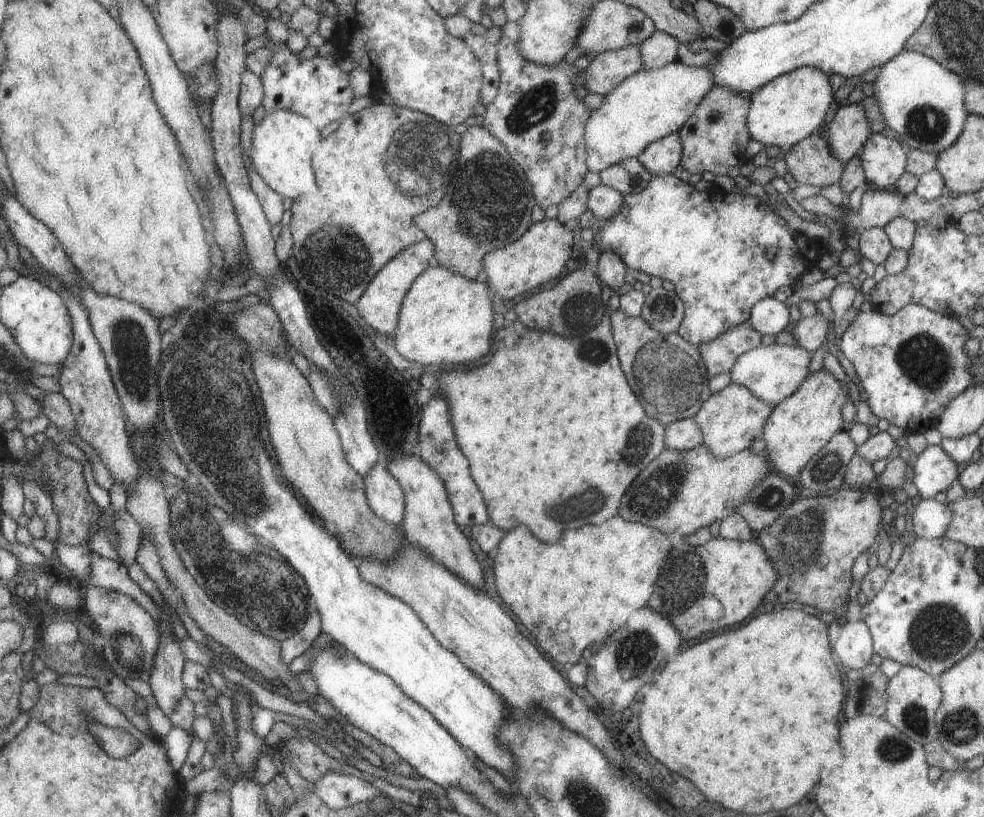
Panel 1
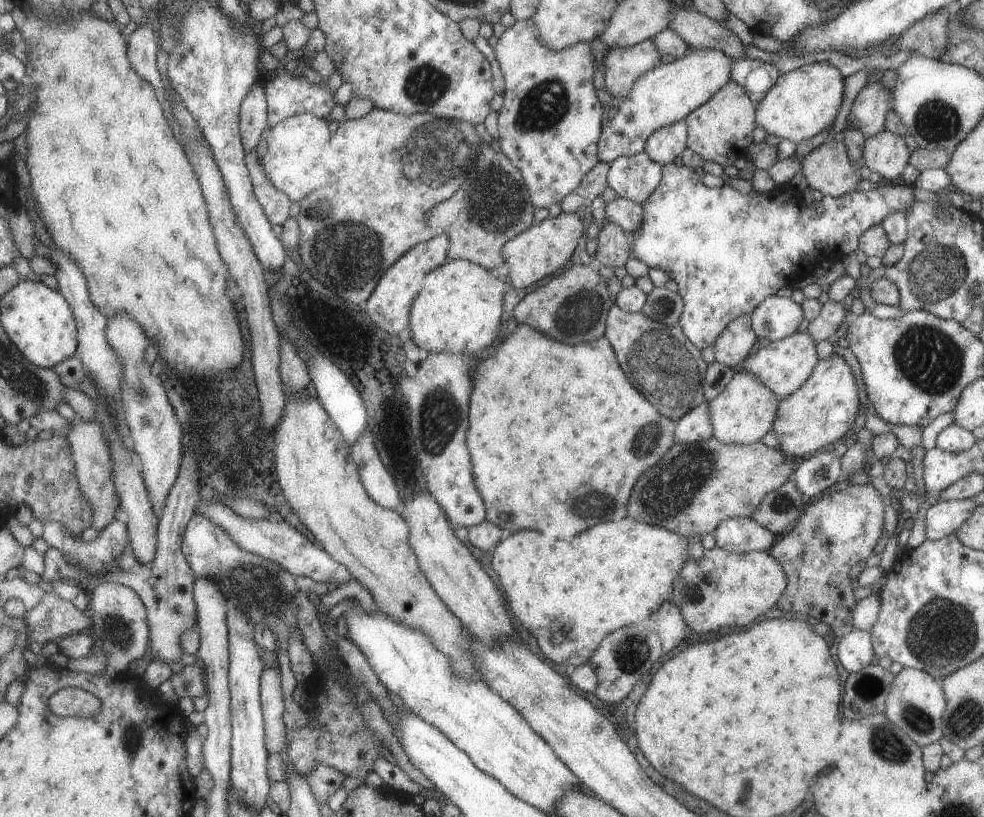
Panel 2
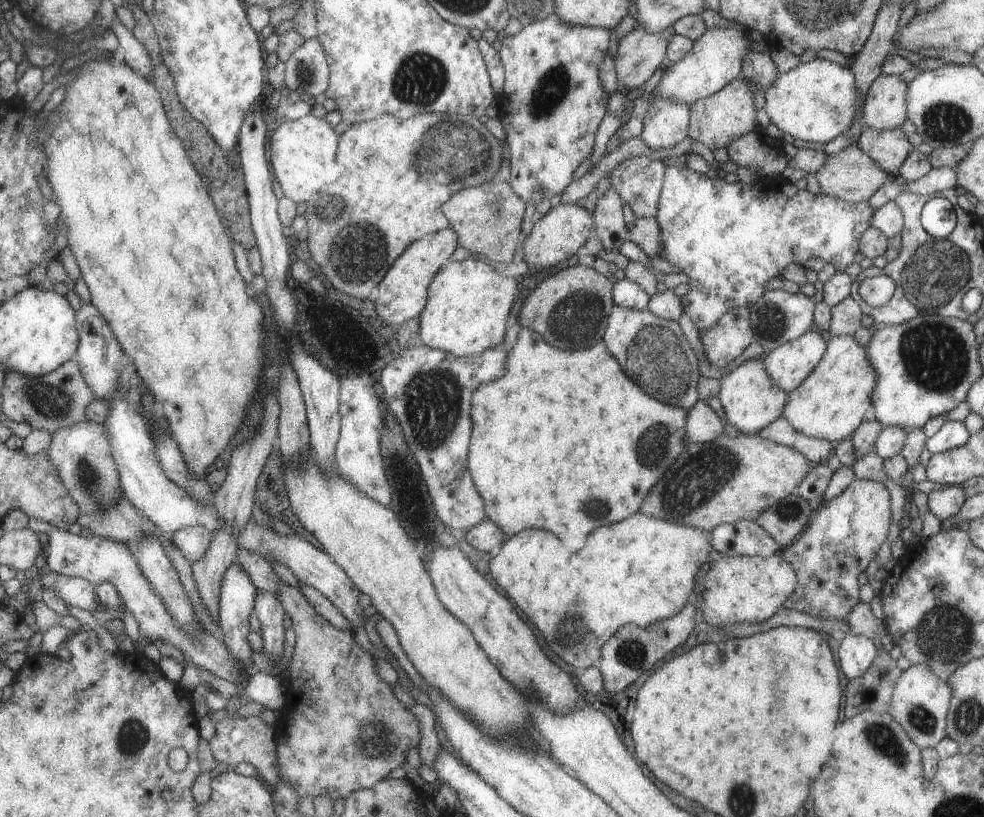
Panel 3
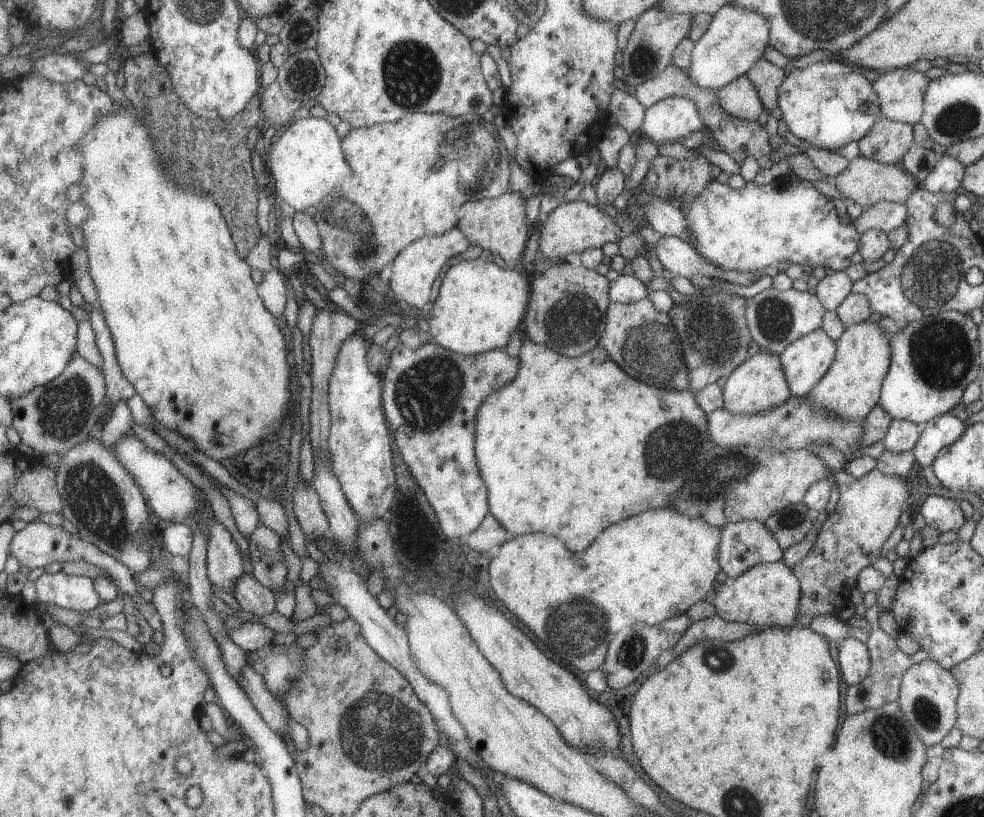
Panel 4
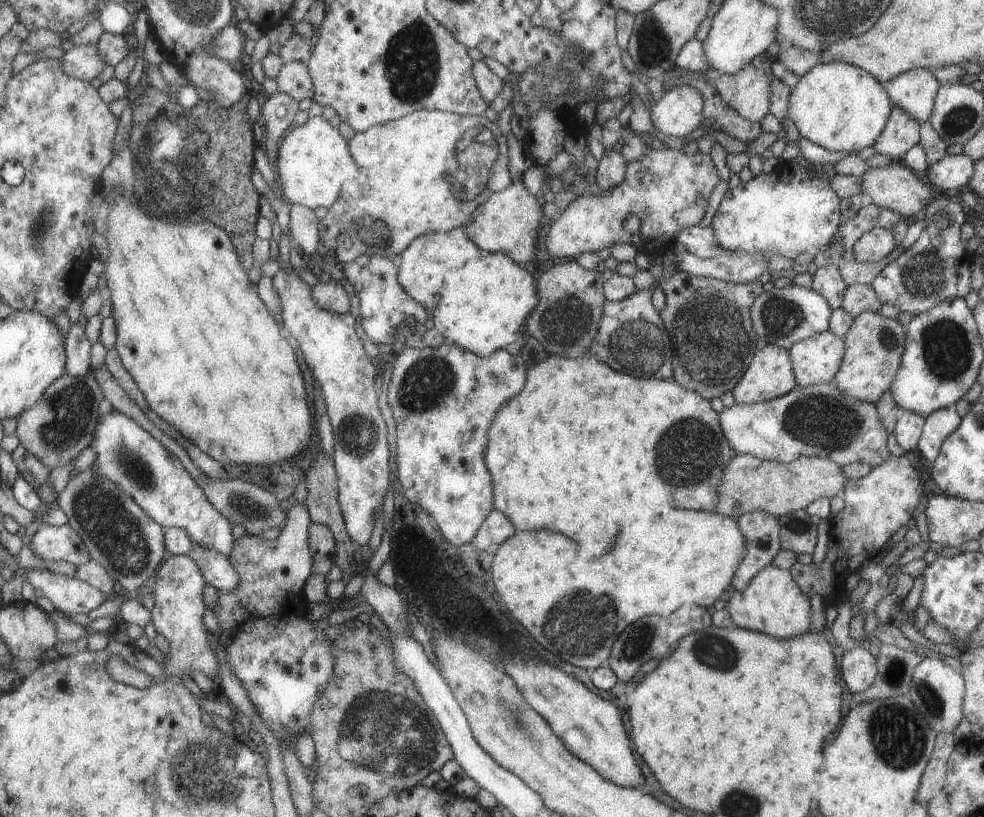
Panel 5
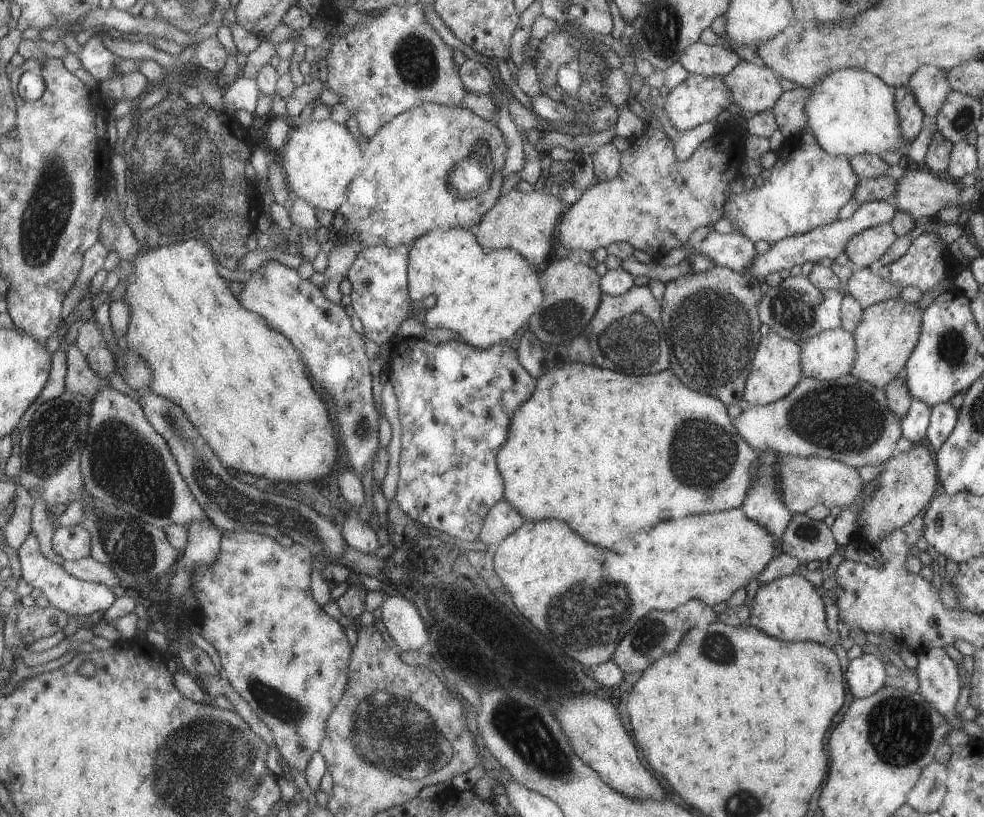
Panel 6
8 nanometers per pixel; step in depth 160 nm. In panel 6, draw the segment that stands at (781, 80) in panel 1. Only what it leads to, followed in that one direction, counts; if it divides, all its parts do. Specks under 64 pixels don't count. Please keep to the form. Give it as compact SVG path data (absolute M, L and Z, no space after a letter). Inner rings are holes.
M837 69L836 71L829 72L825 75L823 79L820 79L813 87L809 88L809 90L811 91L811 96L804 104L804 113L806 114L805 130L809 130L809 132L811 132L820 147L824 149L826 153L829 153L830 155L843 155L848 158L864 154L877 155L880 157L881 154L885 154L885 152L897 150L901 154L901 157L903 159L905 158L905 150L907 150L909 142L905 142L904 144L904 140L901 136L901 124L895 107L895 90L886 85L880 77L859 69Z

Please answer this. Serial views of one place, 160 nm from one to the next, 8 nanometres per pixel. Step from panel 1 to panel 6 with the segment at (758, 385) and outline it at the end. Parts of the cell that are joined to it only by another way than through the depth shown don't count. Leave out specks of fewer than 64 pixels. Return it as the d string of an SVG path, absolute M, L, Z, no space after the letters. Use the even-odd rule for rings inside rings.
M840 326L825 329L801 343L803 377L827 382L839 379L849 374L856 358L854 336Z

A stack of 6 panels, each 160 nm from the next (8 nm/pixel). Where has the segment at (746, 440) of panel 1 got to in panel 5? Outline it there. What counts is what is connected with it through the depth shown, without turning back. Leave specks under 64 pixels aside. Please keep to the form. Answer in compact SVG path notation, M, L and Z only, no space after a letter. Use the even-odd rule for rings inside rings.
M764 343L758 345L749 366L745 368L737 384L731 388L731 394L734 404L755 404L783 396L795 386L796 377L793 376L787 349L783 350L783 348Z

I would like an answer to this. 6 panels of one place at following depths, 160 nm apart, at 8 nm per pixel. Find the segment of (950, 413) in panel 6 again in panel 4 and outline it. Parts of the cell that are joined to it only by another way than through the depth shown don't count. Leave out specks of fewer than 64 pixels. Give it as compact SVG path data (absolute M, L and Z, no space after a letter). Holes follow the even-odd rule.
M951 414L934 416L921 426L920 435L912 448L914 460L921 467L929 466L941 448L962 435L963 421Z

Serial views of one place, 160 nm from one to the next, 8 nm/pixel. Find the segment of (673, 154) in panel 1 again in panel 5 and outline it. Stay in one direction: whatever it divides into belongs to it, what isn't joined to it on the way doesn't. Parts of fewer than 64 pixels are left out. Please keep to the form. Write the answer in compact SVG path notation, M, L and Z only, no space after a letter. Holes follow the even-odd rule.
M676 86L668 90L650 108L651 125L665 136L686 137L699 127L704 118L701 93L691 86Z

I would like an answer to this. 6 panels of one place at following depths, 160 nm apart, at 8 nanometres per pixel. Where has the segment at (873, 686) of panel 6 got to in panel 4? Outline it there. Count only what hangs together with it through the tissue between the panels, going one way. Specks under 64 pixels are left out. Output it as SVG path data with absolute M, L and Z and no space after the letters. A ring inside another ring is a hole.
M847 635L837 647L841 676L844 676L847 685L857 684L867 676L869 668L865 643Z

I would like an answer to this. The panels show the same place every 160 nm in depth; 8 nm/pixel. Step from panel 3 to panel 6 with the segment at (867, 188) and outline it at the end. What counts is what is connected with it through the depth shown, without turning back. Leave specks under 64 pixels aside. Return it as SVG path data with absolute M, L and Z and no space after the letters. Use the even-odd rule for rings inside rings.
M906 166L906 174L897 181L895 194L889 200L893 206L919 223L933 219L941 208L957 205L959 188L949 180L929 174L929 170Z

